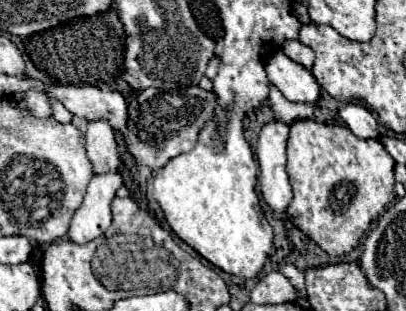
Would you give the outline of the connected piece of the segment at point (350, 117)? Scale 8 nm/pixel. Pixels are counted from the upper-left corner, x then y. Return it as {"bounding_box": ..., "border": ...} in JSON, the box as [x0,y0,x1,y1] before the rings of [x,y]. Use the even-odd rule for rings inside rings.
{"bounding_box":[339,103,379,139],"border":[[[347,103],[345,107],[339,109],[339,117],[347,123],[347,127],[359,139],[377,139],[379,137],[379,123],[367,107],[363,107],[359,103]]]}

